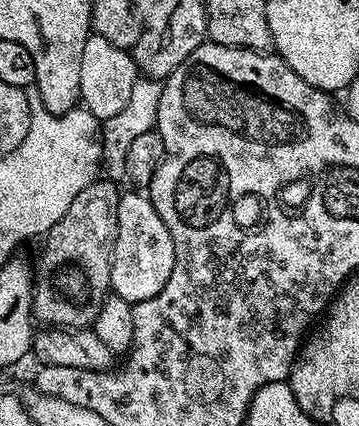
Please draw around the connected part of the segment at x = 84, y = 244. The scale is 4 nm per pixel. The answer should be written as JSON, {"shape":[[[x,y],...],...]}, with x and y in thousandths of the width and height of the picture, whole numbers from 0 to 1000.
{"shape":[[[298,418],[259,423],[178,493],[178,512],[156,521],[139,542],[125,547],[128,575],[117,582],[117,603],[100,610],[95,641],[95,739],[92,749],[109,763],[142,770],[248,770],[265,746],[279,737],[284,714],[298,695],[309,692],[306,636],[312,634],[312,606],[323,577],[323,549],[329,547],[329,465],[334,441]]]}

